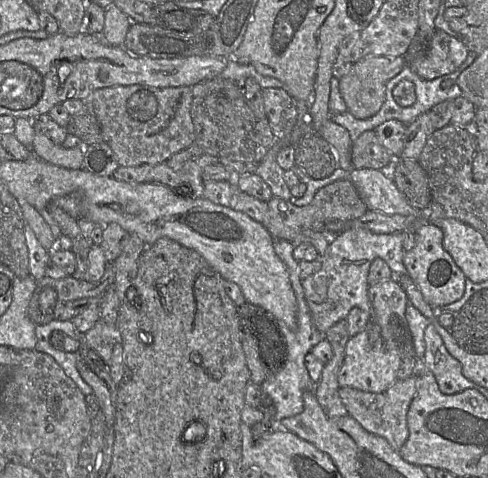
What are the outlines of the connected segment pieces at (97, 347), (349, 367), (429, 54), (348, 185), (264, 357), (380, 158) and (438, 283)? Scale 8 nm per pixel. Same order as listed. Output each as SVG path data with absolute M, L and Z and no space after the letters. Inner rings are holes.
M99 320L90 330L80 334L79 338L92 349L107 366L115 345L121 343L121 334L115 324Z
M370 320L362 332L349 338L337 379L340 387L350 387L371 393L384 392L398 380L397 372L401 362L402 358L399 354L387 349L379 325Z
M435 29L423 53L408 65L421 78L433 80L435 78L450 74L457 70L467 59L469 49L464 41L456 36L452 36L441 29Z
M349 179L334 181L320 188L313 200L305 206L296 206L290 201L273 197L268 204L268 231L274 240L292 242L303 230L326 233L326 226L333 222L346 222L364 215L368 208Z
M247 301L238 307L238 314L242 328L254 338L267 377L275 375L287 362L286 340L277 318L261 306Z
M375 130L363 132L353 141L351 160L354 168L386 170L396 158L379 142Z
M431 223L419 225L416 230L416 244L404 253L403 263L407 275L432 308L454 303L464 295L467 278L452 256L444 249L443 232L438 226Z

